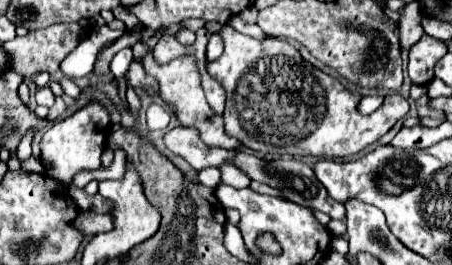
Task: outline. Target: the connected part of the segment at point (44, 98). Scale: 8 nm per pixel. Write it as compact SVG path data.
M45 86L45 88L39 88L37 90L37 94L35 94L35 100L37 100L37 104L39 106L53 106L55 104L55 96L53 96L53 92L51 92L51 88L49 86Z

